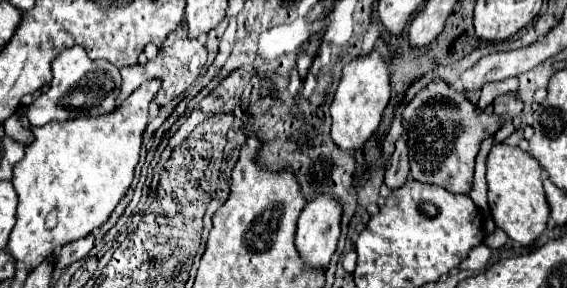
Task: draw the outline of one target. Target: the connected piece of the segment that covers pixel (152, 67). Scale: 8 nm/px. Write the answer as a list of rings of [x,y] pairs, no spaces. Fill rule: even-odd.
[[[182,23],[174,33],[168,35],[164,47],[160,49],[160,53],[158,53],[158,57],[156,57],[154,61],[148,61],[146,65],[134,65],[134,67],[120,69],[120,75],[122,75],[122,91],[120,91],[120,95],[118,95],[116,107],[118,107],[136,87],[140,87],[140,83],[150,81],[150,79],[160,79],[160,81],[162,81],[162,87],[160,87],[158,95],[154,97],[154,101],[156,101],[160,107],[168,105],[172,99],[176,99],[180,93],[184,93],[184,91],[196,81],[196,77],[200,75],[200,71],[202,71],[202,67],[204,67],[204,63],[206,63],[206,55],[208,55],[206,47],[204,47],[200,41],[190,39],[188,33],[186,33],[186,23]]]

